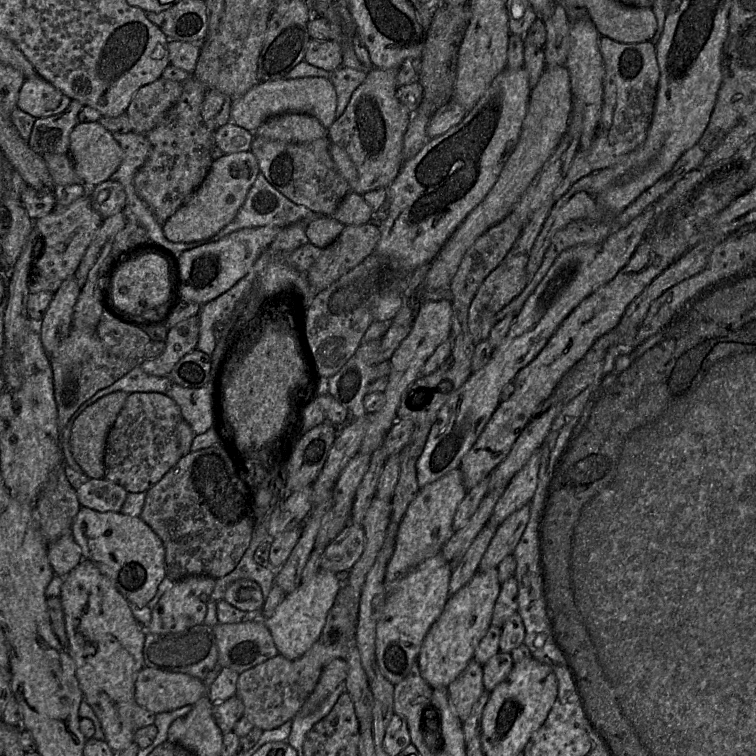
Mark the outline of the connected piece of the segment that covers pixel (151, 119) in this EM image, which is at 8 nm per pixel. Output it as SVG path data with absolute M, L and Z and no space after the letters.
M162 77L138 89L126 110L131 131L147 135L163 121L181 94L182 83Z

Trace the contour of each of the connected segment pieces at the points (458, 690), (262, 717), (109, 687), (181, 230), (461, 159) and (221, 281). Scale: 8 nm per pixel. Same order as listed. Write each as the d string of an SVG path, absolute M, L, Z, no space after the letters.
M474 658L463 672L447 687L452 705L464 722L471 714L472 708L485 691L483 684L483 665Z
M317 640L301 657L289 660L278 654L238 676L236 695L244 705L245 716L254 727L271 730L292 720L313 692L325 666L325 647Z
M82 559L64 578L59 596L64 612L67 651L75 663L75 673L83 698L98 717L105 741L115 753L134 742L137 730L133 711L135 680L145 666L143 646L147 631L140 628L130 603L113 581L93 562Z
M251 151L214 160L200 187L163 225L166 238L174 243L191 243L216 235L236 217L259 172L258 161Z
M524 67L517 70L505 68L458 125L441 136L429 139L413 158L404 161L398 176L388 187L390 213L385 221L378 223L380 238L375 248L376 253L387 257L407 273L433 261L449 237L497 182L518 143L530 94L527 70Z
M284 227L245 228L197 248L184 251L179 257L179 280L176 306L182 301L200 305L211 302L247 275L260 255L272 244Z

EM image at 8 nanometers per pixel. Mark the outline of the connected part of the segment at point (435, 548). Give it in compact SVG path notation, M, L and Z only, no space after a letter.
M459 467L419 490L398 527L394 552L385 572L386 592L395 587L422 562L440 553L442 547L454 534L452 528L454 516L467 492Z

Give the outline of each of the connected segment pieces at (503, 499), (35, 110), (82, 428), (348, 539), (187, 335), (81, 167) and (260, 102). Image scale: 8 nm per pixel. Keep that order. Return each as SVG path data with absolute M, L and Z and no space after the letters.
M539 448L507 485L488 520L489 525L498 527L512 513L531 502L537 488L540 459Z
M37 75L24 81L17 106L37 119L63 112L71 100L49 81Z
M116 391L99 398L87 407L73 423L70 449L75 461L89 478L103 478L105 475L104 455L107 437L124 407L128 395L124 391Z
M349 523L324 549L320 569L334 573L350 571L365 548L365 531L361 525Z
M198 315L170 328L164 352L155 359L143 360L140 364L142 370L152 376L167 376L180 359L197 348L199 329Z
M99 121L76 124L70 133L69 154L88 188L109 180L123 159L121 146Z
M303 77L260 82L242 97L233 99L230 122L254 132L268 118L283 113L301 113L315 117L327 129L335 122L337 108L336 90L329 79Z

